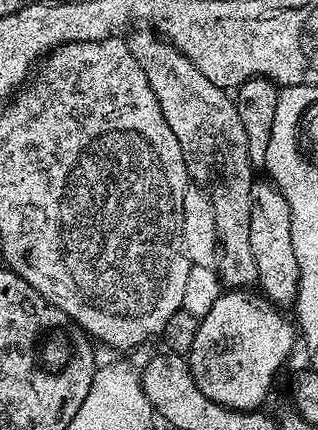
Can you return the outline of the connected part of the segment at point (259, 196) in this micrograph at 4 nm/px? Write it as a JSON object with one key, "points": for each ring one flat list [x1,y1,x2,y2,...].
{"points":[[255,182,251,186,251,255,255,257,257,267,257,284,262,288,264,299,278,309,285,310,297,303,299,290,299,262,295,258,295,246,291,242,291,210,287,198,272,182]]}

